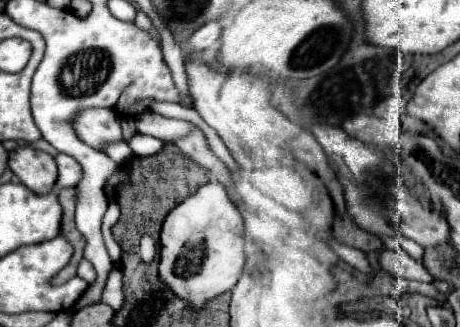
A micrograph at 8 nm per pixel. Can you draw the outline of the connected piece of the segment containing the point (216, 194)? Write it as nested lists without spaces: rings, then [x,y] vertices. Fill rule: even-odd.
[[[206,183],[164,219],[160,231],[160,281],[194,311],[230,291],[244,271],[244,223],[222,183]]]

